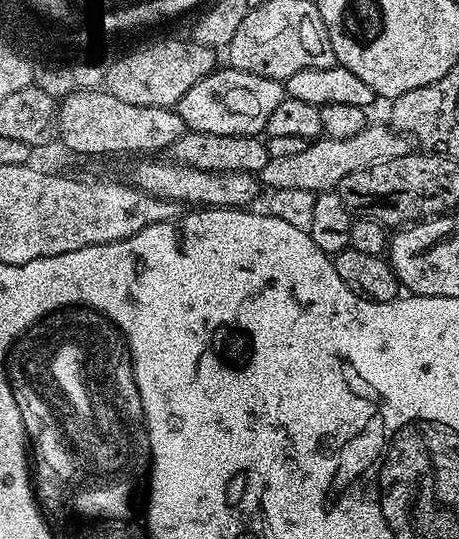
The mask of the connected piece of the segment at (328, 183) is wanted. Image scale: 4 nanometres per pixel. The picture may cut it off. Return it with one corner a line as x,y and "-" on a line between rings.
367,124
363,130
349,139
331,139
323,136
308,141
307,147
294,156
268,158
265,168
261,168
257,178
268,191
279,189
305,189
312,192
331,192
336,189
349,172
357,172
385,160
397,160
397,156
412,153
413,142
406,134
398,134
386,124

